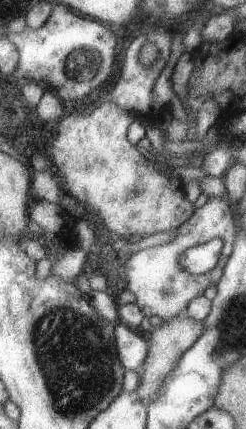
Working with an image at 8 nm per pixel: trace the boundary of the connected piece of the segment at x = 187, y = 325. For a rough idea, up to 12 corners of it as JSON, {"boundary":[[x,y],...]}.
{"boundary":[[176,316],[150,331],[135,392],[148,409],[165,377],[202,337],[202,320]]}

